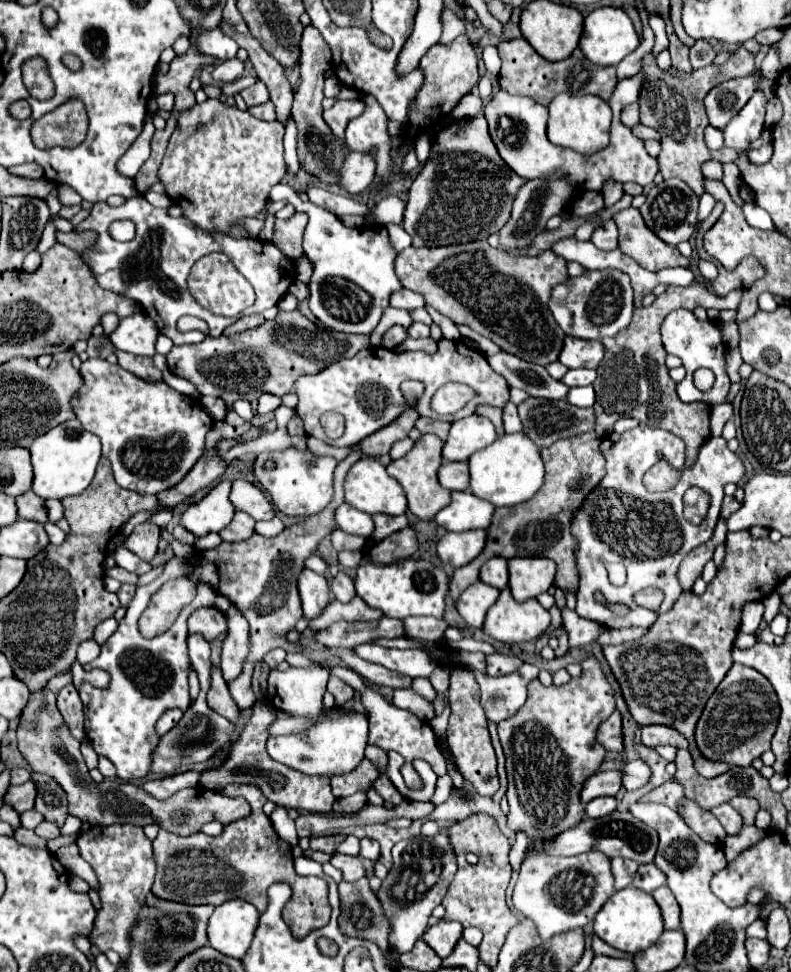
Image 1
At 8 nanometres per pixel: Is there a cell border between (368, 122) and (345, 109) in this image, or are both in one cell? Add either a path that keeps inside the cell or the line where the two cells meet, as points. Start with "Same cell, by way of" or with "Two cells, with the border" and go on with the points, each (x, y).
Two cells, with the border (344, 142), (345, 131), (348, 127), (348, 124), (354, 118), (357, 118), (358, 116), (361, 116), (364, 113), (365, 100)

